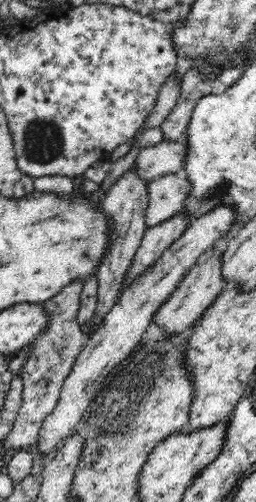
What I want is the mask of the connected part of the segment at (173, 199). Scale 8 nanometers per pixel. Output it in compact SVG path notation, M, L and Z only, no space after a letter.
M166 174L151 180L146 209L147 226L156 226L181 212L192 189L193 184L182 174Z

